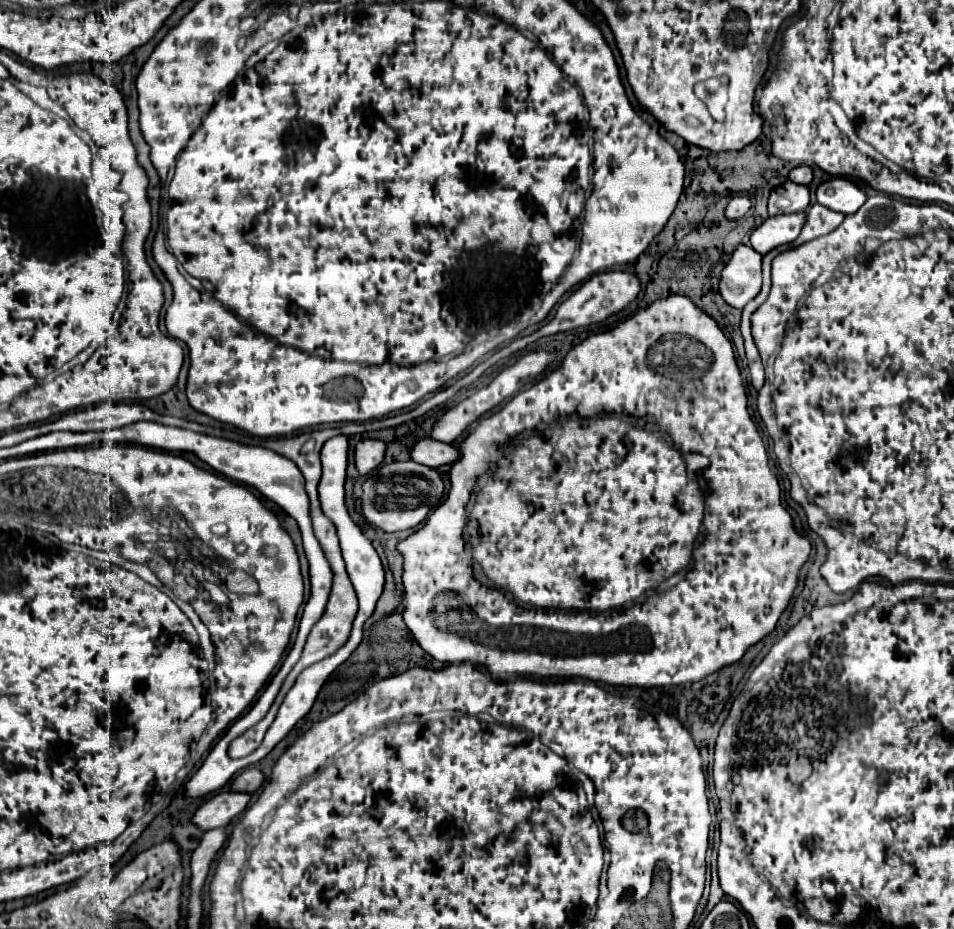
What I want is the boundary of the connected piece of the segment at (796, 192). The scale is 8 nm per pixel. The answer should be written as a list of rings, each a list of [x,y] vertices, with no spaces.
[[[791,180],[777,186],[769,196],[769,214],[799,212],[809,206],[809,188]]]

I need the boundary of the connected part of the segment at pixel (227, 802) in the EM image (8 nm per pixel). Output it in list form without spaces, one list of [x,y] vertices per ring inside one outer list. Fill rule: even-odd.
[[[219,792],[197,808],[191,822],[201,830],[225,828],[235,816],[245,810],[249,800],[251,796],[243,792]]]

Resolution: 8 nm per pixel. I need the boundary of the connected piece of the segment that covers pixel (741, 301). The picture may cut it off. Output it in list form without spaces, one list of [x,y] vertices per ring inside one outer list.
[[[739,244],[731,260],[721,270],[719,294],[733,308],[743,308],[761,290],[761,254],[747,244]]]

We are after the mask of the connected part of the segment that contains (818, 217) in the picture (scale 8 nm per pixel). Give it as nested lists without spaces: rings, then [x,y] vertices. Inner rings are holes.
[[[819,204],[811,206],[807,210],[807,218],[805,218],[805,224],[803,224],[803,230],[801,230],[799,238],[793,244],[789,244],[789,248],[833,232],[843,222],[843,218],[845,218],[843,214],[837,214],[837,212],[833,212],[833,210],[825,208],[825,206],[819,206]]]

